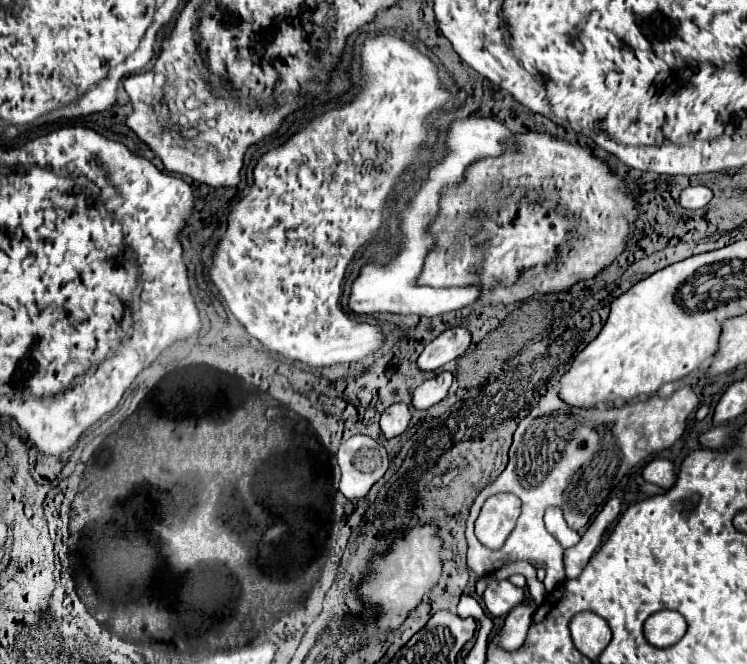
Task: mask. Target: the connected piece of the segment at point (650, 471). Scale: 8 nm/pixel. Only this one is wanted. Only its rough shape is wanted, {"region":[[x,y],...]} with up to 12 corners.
{"region":[[655,458],[643,470],[645,482],[659,488],[675,484],[673,464]]}

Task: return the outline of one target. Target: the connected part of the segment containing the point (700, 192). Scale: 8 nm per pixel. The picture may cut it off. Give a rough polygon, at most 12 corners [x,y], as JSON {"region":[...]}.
{"region":[[689,186],[681,192],[681,206],[697,210],[709,204],[707,186]]}

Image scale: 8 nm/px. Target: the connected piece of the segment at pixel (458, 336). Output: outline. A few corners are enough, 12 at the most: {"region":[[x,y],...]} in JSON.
{"region":[[449,328],[425,346],[421,370],[437,370],[463,356],[471,332]]}

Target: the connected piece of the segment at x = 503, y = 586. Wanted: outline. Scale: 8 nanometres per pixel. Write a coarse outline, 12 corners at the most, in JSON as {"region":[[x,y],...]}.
{"region":[[492,580],[483,594],[486,610],[507,616],[525,592],[509,580]]}

